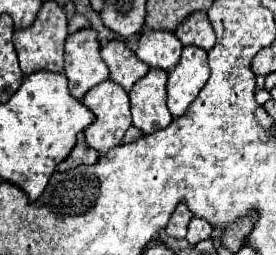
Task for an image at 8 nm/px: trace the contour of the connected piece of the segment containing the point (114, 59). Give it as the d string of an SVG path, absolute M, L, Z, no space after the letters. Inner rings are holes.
M121 40L107 42L101 48L101 56L103 56L105 64L109 66L111 80L121 84L127 92L149 70L149 66L145 62L141 62L135 56L135 52L131 48L127 48L127 44L121 42Z

